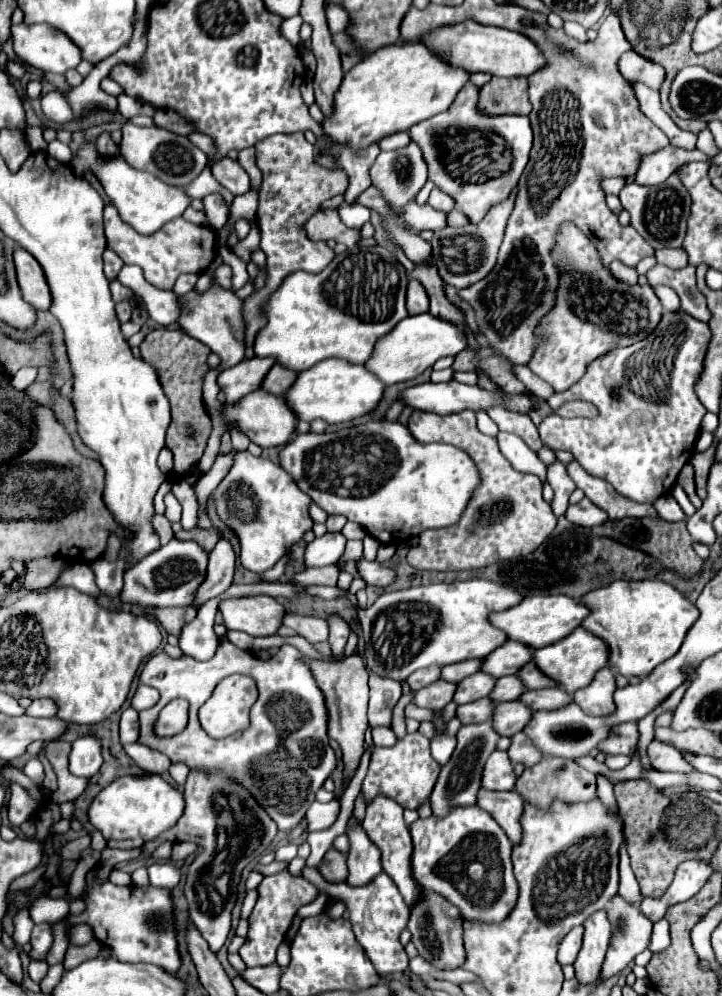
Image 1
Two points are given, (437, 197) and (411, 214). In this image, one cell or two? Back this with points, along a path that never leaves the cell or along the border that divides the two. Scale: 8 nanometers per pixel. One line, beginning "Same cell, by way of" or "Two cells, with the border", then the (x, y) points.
Two cells, with the border (427, 203), (429, 204), (429, 206), (431, 206), (431, 208), (446, 213)

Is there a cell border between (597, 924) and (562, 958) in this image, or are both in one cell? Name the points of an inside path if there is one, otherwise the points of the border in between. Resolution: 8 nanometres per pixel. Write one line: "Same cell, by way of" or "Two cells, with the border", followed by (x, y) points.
Two cells, with the border (573, 965), (575, 963), (575, 960), (577, 959), (580, 949), (582, 948), (582, 939), (584, 934), (583, 925)

